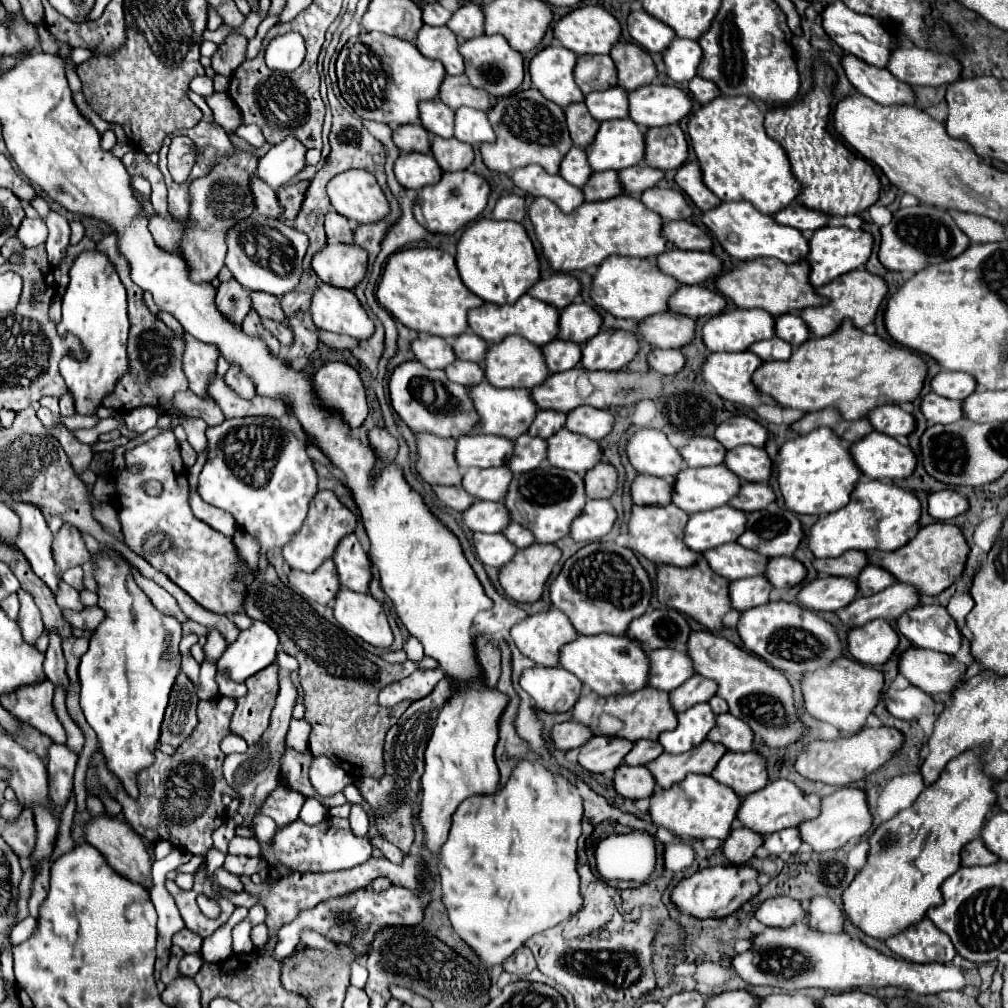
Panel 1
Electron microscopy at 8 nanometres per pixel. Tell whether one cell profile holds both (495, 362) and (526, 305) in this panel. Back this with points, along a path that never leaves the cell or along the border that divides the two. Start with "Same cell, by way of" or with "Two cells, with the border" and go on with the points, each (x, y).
Two cells, with the border (490, 345), (498, 345), (499, 342), (512, 335), (520, 335), (520, 337), (526, 338), (534, 345), (542, 347)

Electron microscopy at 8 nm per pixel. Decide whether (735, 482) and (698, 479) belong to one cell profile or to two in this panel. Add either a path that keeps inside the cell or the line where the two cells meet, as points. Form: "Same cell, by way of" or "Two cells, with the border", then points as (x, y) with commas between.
Same cell, by way of (716, 480)

